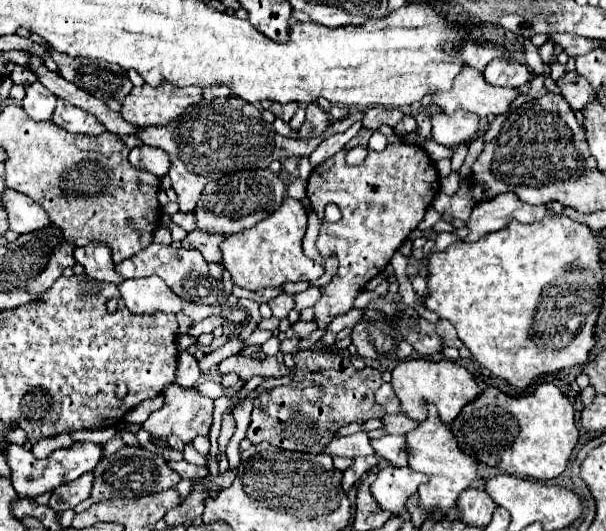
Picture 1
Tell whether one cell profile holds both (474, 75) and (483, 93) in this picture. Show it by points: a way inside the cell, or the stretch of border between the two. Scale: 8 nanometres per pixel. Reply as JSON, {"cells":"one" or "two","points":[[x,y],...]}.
{"cells":"one","points":[[475,88]]}

